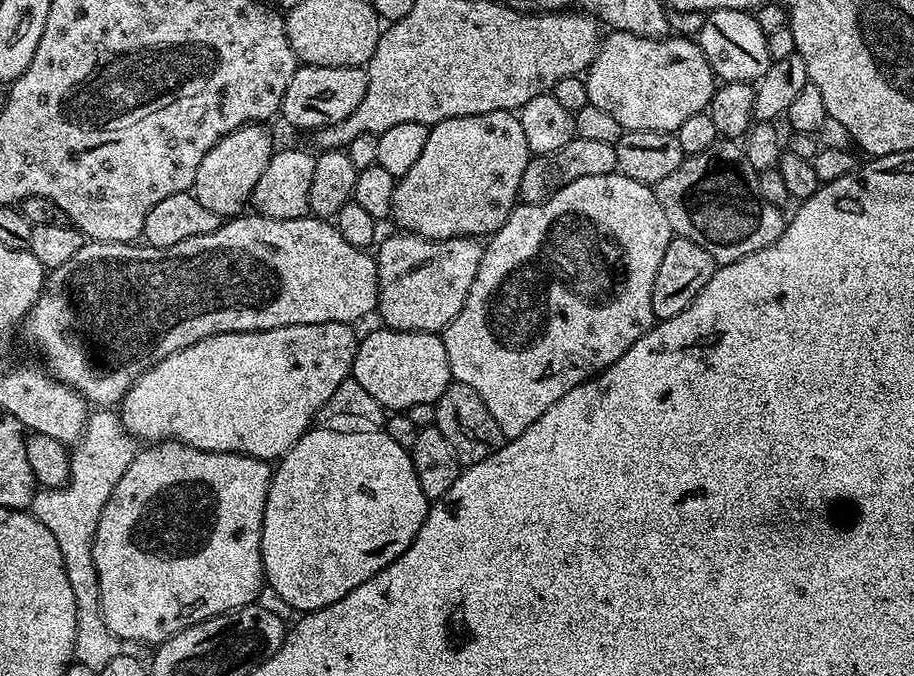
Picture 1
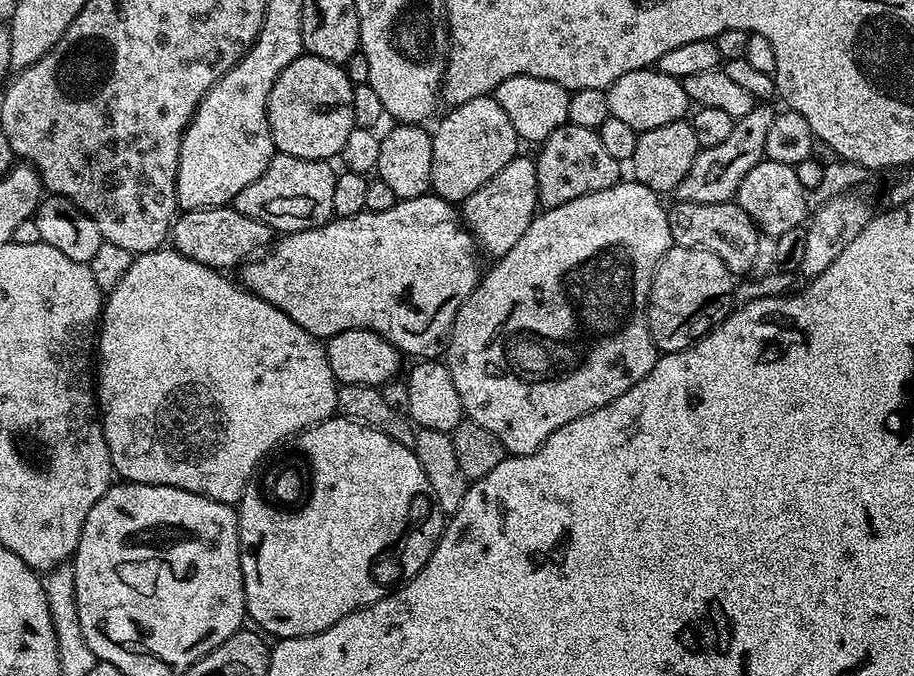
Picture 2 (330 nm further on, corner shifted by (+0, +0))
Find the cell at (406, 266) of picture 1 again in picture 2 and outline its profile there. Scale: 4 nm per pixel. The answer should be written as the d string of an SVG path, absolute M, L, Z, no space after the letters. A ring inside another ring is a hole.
M518 154L506 162L490 182L474 190L474 194L462 202L462 223L471 232L481 253L489 252L492 258L499 258L526 234L526 226L538 215L539 203L536 161L531 155Z

